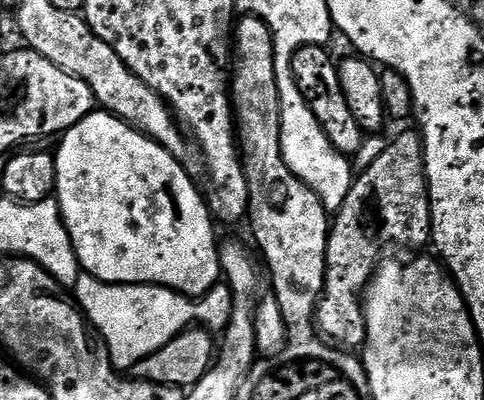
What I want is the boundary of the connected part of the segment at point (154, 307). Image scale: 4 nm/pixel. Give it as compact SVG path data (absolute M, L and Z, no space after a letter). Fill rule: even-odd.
M82 273L76 282L74 294L75 302L95 334L108 346L112 366L117 369L135 368L150 353L162 349L174 336L181 335L193 325L203 325L212 333L223 332L232 312L232 291L227 285L217 285L202 296L189 297L169 287L102 283L93 275Z

